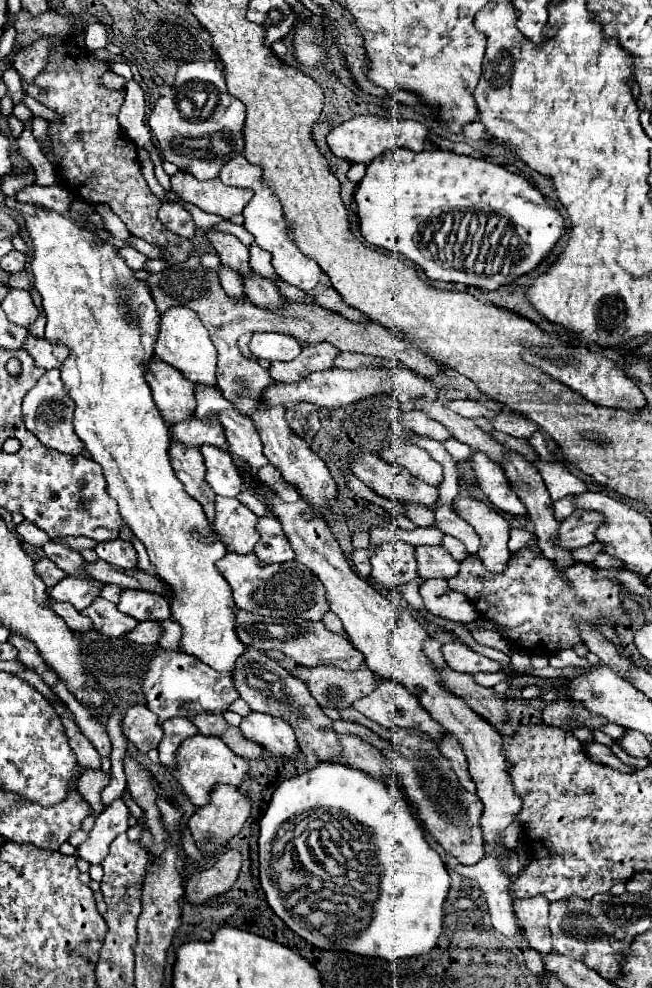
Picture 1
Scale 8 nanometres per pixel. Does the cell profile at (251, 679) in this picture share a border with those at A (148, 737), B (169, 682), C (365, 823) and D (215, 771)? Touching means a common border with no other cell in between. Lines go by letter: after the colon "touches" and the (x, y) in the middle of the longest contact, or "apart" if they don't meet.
A: apart
B: touches (234, 686)
C: touches (332, 762)
D: apart

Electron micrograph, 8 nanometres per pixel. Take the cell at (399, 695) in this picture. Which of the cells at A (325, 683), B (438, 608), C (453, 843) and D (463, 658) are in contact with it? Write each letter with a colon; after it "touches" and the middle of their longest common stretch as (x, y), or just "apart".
A: touches (368, 693)
B: apart
C: touches (401, 727)
D: apart

